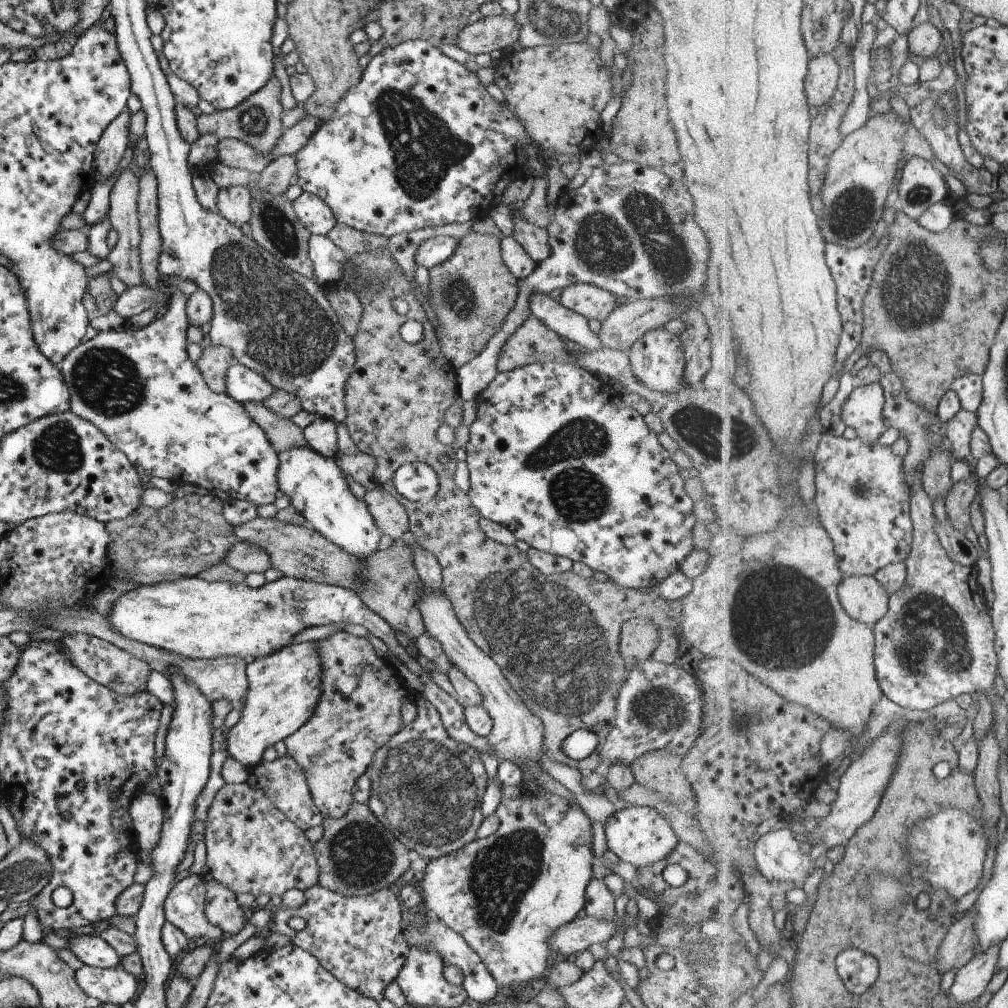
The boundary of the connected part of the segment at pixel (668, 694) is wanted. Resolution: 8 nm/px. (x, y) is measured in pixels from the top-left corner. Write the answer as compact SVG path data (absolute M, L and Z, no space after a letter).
M649 658L627 669L627 678L615 697L613 728L599 751L603 771L615 763L627 763L644 752L667 749L682 757L700 733L702 693L685 670Z

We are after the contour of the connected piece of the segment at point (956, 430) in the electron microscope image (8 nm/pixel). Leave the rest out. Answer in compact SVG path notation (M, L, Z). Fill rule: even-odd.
M961 409L947 423L947 436L957 460L972 461L972 436L978 424L978 413L967 409Z

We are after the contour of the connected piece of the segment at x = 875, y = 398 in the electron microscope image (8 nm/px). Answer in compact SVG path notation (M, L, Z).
M857 385L852 395L847 398L841 416L847 426L857 432L859 438L867 443L880 440L881 434L887 430L885 426L884 406L886 403L883 385Z

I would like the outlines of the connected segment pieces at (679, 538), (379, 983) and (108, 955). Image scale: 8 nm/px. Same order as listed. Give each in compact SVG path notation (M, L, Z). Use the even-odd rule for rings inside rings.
M531 363L509 372L497 373L477 399L475 420L468 426L468 440L464 449L469 481L466 495L480 517L504 526L516 540L523 540L531 548L568 558L573 563L583 563L592 571L603 572L619 587L626 589L655 589L665 577L678 570L681 561L700 539L693 514L695 487L687 485L679 477L679 468L669 458L667 450L661 447L656 434L647 428L637 411L623 404L620 393L614 392L610 384L571 363Z
M315 884L303 892L305 903L301 907L295 909L279 905L276 909L272 908L271 918L273 918L273 926L275 926L273 931L289 936L291 944L310 952L327 972L330 972L346 987L373 999L377 1003L379 999L383 998L385 987L395 980L401 965L408 957L408 944L400 931L404 909L395 888L379 889L368 895L345 896ZM291 916L303 918L304 929L295 931L289 928L286 920Z
M98 934L68 937L67 947L84 965L104 969L119 965L121 958Z

